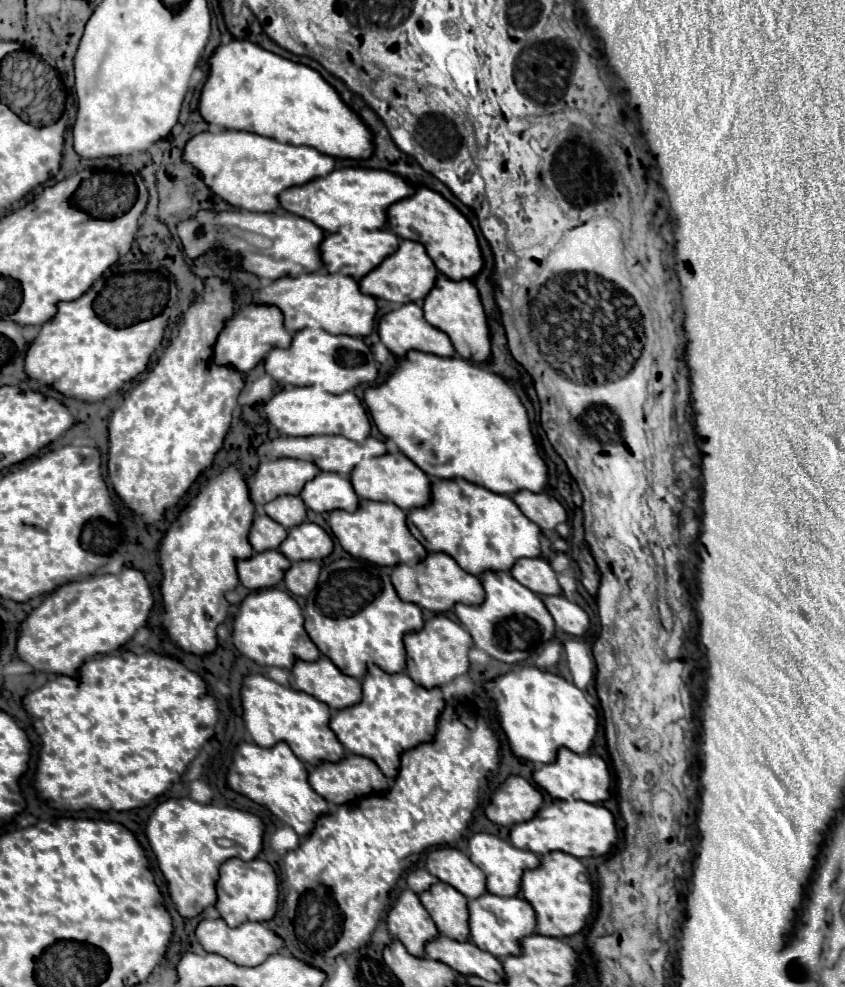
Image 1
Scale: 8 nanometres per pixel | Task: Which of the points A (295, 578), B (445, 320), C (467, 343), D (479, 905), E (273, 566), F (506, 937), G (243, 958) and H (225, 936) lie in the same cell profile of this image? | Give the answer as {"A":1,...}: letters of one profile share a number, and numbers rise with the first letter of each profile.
{"A":1,"B":2,"C":2,"D":3,"E":4,"F":3,"G":5,"H":5}

